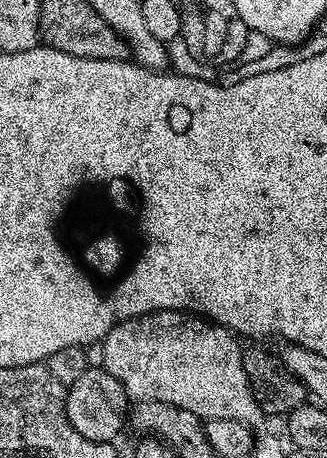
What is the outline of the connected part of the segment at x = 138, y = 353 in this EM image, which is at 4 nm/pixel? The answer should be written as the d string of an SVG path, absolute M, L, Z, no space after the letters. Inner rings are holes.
M156 311L112 327L100 346L101 363L108 373L121 382L133 401L168 402L181 406L201 420L230 418L242 421L250 429L259 430L266 414L257 395L255 398L252 392L244 350L237 341L239 339L233 333L201 317L180 311Z

